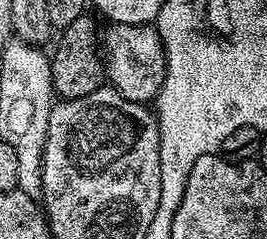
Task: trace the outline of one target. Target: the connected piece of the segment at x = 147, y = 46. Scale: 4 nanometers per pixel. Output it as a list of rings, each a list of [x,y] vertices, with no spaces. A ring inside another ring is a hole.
[[[115,23],[106,28],[103,67],[113,90],[127,97],[127,101],[148,104],[156,100],[165,80],[165,46],[156,26],[148,23],[139,25]]]

